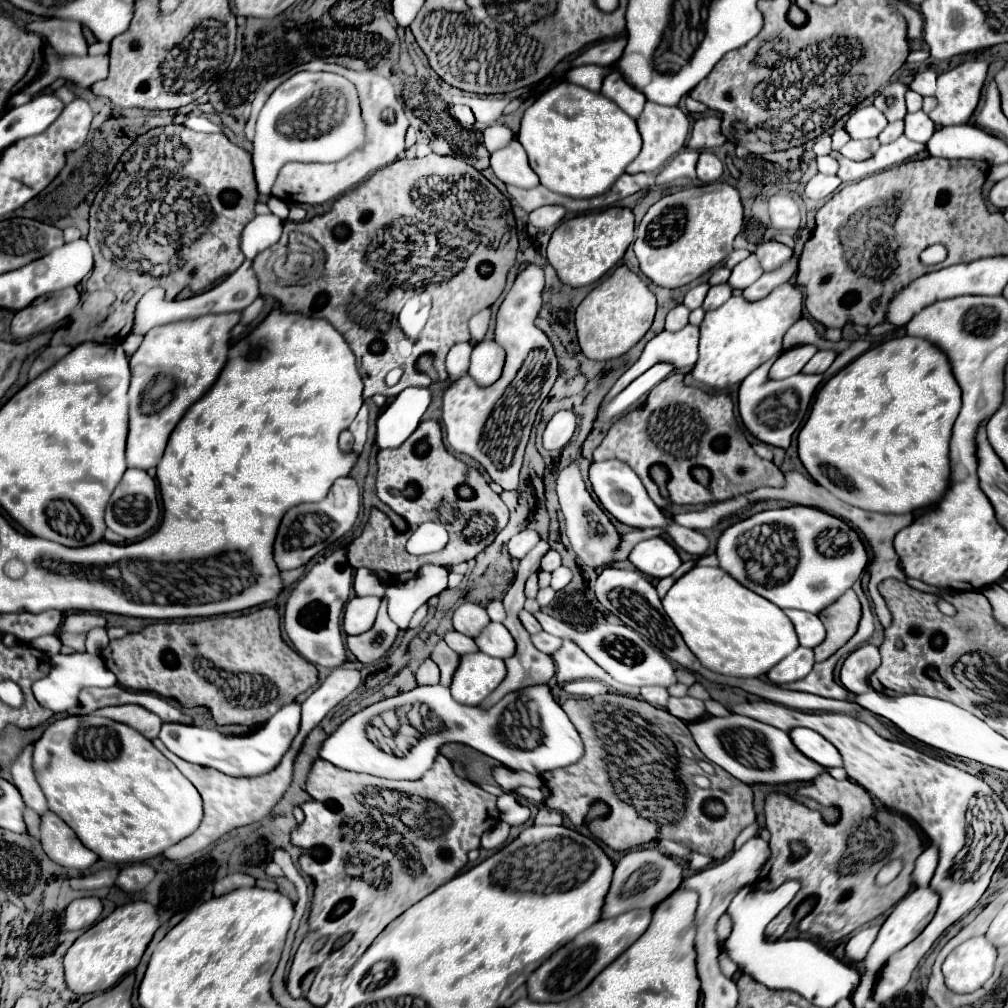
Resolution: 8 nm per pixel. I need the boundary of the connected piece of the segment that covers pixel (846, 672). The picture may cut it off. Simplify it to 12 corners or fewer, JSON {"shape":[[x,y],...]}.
{"shape":[[874,645],[856,649],[842,665],[842,685],[860,695],[880,667]]}

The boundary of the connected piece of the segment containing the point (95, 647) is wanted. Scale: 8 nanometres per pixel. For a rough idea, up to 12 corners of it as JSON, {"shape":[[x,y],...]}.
{"shape":[[104,627],[86,637],[86,651],[98,655],[108,645]]}

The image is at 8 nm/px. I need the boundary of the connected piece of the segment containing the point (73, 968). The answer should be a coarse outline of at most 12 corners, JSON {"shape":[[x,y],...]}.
{"shape":[[148,901],[116,907],[64,957],[68,989],[102,993],[138,967],[156,929]]}

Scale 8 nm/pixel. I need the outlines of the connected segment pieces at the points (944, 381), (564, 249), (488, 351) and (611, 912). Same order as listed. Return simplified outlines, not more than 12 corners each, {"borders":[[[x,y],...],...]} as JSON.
{"borders":[[[908,335],[818,391],[798,457],[858,509],[936,505],[962,407]],[[608,207],[560,223],[548,261],[570,287],[596,283],[634,241]],[[496,341],[472,349],[470,375],[488,387],[502,375],[504,349]],[[638,849],[618,863],[604,919],[656,907],[682,881],[676,859]]]}

